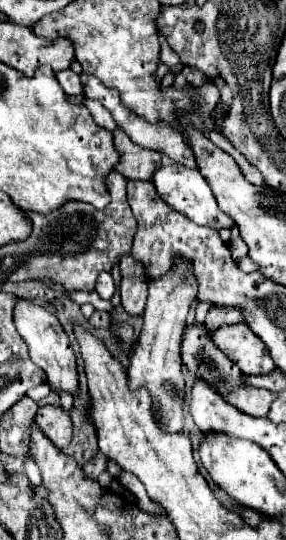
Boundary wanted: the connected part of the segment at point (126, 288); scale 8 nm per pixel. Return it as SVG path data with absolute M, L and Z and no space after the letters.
M124 255L120 259L122 269L122 305L126 313L142 313L146 305L148 295L148 277L138 261L132 259L132 255Z

